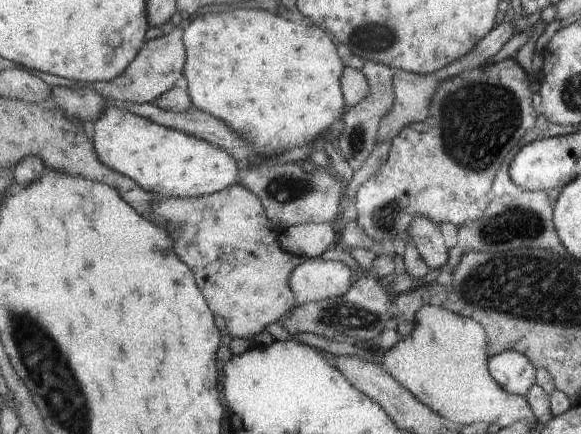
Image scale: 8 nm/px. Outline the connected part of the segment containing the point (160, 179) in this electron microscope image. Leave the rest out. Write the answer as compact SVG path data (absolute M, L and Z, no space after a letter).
M112 106L105 109L103 115L91 128L90 135L98 159L101 159L102 163L105 163L110 169L134 179L146 191L158 193L162 197L194 198L212 195L234 186L234 183L238 181L238 173L243 173L241 169L238 169L237 160L224 149L214 147L208 141L194 137L185 131L162 127L150 119L144 119L144 117L128 111L125 106Z

